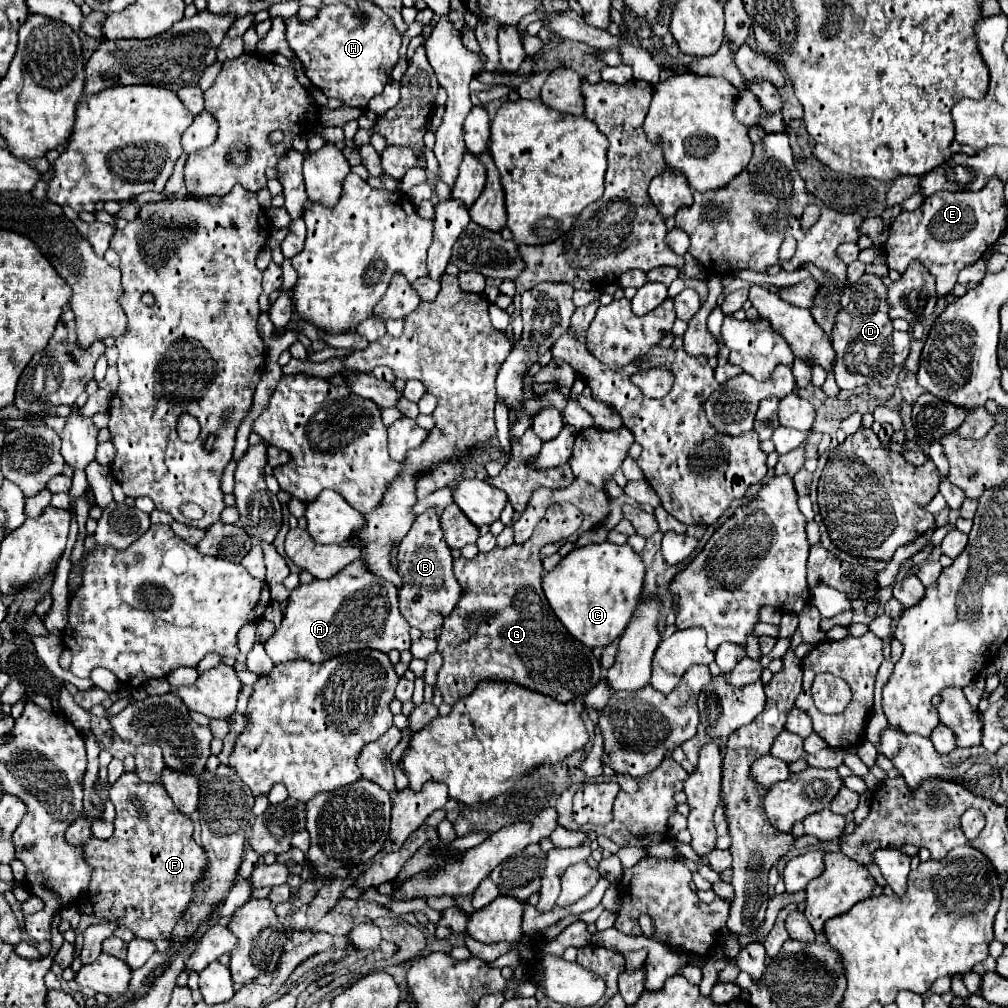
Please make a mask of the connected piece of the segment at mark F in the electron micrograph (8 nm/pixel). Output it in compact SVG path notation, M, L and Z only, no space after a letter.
M125 772L109 792L115 806L115 832L105 842L85 842L85 860L93 868L89 900L93 914L105 920L119 920L139 938L155 942L157 950L167 948L167 936L175 920L191 900L191 888L203 872L207 856L193 840L189 816L179 812L161 782L143 782L135 772Z

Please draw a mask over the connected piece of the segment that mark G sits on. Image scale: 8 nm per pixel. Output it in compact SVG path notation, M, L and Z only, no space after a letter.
M555 504L547 510L545 518L537 524L533 536L525 544L513 544L509 548L495 546L491 552L479 552L471 560L463 556L453 560L453 572L463 588L463 596L451 616L445 620L439 636L437 652L443 656L443 666L437 674L437 686L443 694L443 702L455 704L457 700L469 696L481 680L515 682L529 690L551 696L559 702L571 702L577 696L585 696L591 688L599 684L599 680L603 678L601 662L595 658L591 648L575 640L555 618L541 590L541 548L545 544L565 540L565 536L573 536L581 526L581 520L583 514L573 504Z

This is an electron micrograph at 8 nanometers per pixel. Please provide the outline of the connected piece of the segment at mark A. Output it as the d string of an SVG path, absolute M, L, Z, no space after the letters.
M359 558L327 580L299 584L289 594L283 622L265 642L265 650L275 664L291 660L327 662L339 654L363 648L405 652L411 646L409 628L411 626L397 608L397 588L391 582L379 580L379 576L369 574Z

